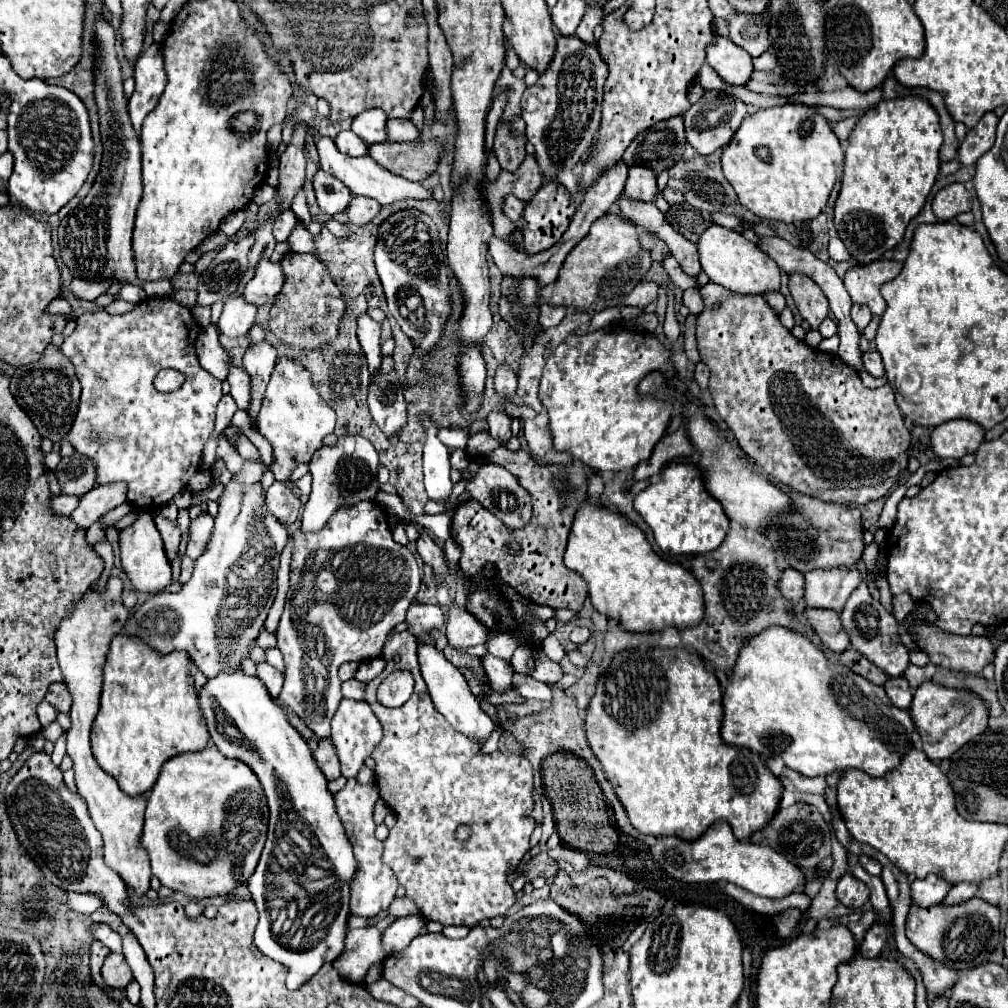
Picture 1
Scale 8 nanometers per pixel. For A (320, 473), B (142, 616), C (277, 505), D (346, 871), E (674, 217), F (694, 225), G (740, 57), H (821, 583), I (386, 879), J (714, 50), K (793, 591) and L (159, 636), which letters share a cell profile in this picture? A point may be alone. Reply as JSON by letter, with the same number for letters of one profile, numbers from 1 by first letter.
{"A":1,"B":2,"C":3,"D":4,"E":5,"F":5,"G":6,"H":7,"I":8,"J":6,"K":9,"L":2}

